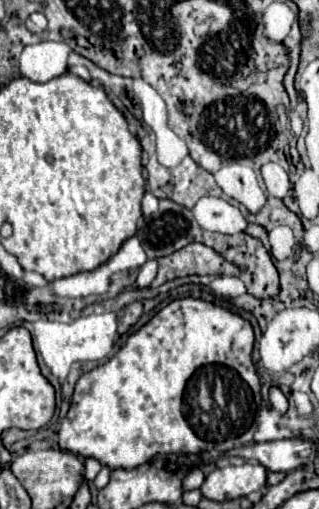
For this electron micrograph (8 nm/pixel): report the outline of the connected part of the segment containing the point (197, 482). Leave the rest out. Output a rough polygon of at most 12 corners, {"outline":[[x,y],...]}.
{"outline":[[194,468],[184,478],[184,492],[200,488],[204,474],[200,468]]}

